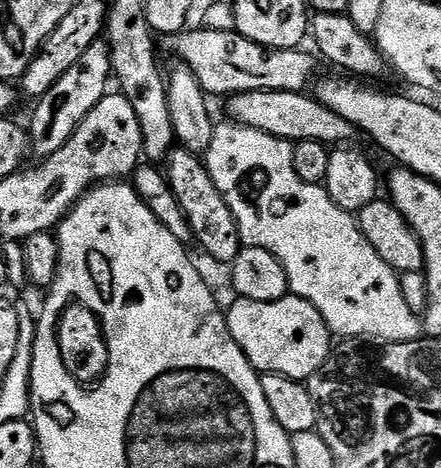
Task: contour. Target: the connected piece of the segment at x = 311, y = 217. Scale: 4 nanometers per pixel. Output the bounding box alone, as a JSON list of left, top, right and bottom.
[204,123,424,344]

